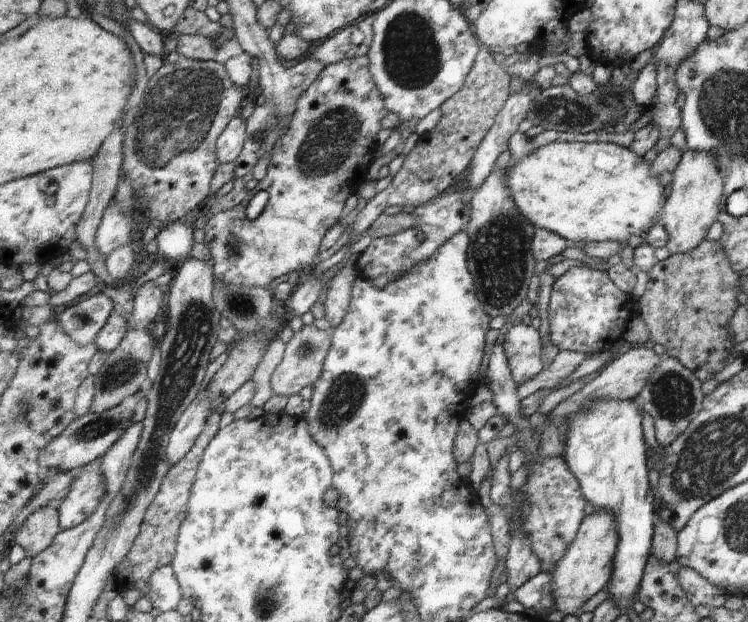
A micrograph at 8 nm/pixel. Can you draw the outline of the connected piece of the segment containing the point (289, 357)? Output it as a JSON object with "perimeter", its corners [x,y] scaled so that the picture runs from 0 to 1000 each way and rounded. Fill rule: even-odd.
{"perimeter":[[[408,524],[400,537],[394,537],[394,543],[384,553],[384,566],[378,582],[370,588],[368,601],[365,601],[365,633],[368,637],[392,637],[400,633],[405,624],[418,624],[426,614],[429,601],[434,598],[434,582],[437,582],[437,569],[443,563],[445,553],[445,540],[443,531],[426,531],[424,524]]]}

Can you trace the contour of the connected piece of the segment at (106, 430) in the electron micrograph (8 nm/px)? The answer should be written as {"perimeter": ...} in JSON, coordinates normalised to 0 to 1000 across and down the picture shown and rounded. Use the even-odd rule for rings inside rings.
{"perimeter":[[[156,653],[151,659],[143,659],[135,666],[122,662],[106,675],[100,675],[100,682],[95,682],[95,688],[90,688],[90,695],[84,695],[84,701],[76,701],[68,714],[63,714],[63,720],[57,720],[57,730],[52,733],[52,749],[60,756],[76,752],[79,759],[119,752],[119,746],[132,743],[148,723],[148,717],[167,698],[167,691],[175,688],[175,685],[170,685],[175,678],[175,672],[178,672],[178,662],[167,659],[164,653]]]}

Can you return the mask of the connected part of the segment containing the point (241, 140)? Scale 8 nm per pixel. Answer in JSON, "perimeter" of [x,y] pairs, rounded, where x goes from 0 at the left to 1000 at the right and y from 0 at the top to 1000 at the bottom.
{"perimeter":[[[317,186],[303,203],[303,212],[293,219],[293,238],[290,238],[293,264],[314,264],[328,238],[328,222],[330,222],[330,196],[325,193],[325,186]]]}

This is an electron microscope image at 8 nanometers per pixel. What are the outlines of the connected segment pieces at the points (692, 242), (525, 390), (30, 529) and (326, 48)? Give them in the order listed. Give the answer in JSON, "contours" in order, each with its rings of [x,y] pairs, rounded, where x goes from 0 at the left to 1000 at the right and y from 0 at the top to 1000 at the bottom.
{"contours":[[[[916,241],[910,248],[910,257],[897,283],[897,309],[889,318],[881,344],[881,363],[892,373],[892,405],[900,408],[916,408],[929,402],[940,386],[945,386],[945,370],[953,357],[959,357],[961,328],[967,322],[964,315],[967,296],[961,273],[956,270],[956,260],[943,244],[924,244]]],[[[747,563],[745,572],[739,576],[739,582],[734,585],[734,592],[723,595],[718,605],[702,611],[699,617],[691,617],[689,633],[694,643],[721,630],[721,627],[734,627],[742,617],[753,614],[779,579],[785,569],[774,569],[774,566],[761,566],[761,563]]],[[[66,807],[63,814],[44,823],[28,842],[28,849],[23,849],[20,875],[36,887],[39,900],[44,900],[47,894],[68,881],[68,875],[82,855],[84,849],[82,849],[82,833],[79,833],[79,810]]],[[[493,23],[491,29],[451,51],[448,58],[437,61],[434,68],[421,71],[413,84],[413,93],[421,93],[421,96],[432,100],[434,106],[443,106],[443,103],[453,103],[467,93],[493,90],[493,80],[499,71],[501,26],[504,23]]]]}

